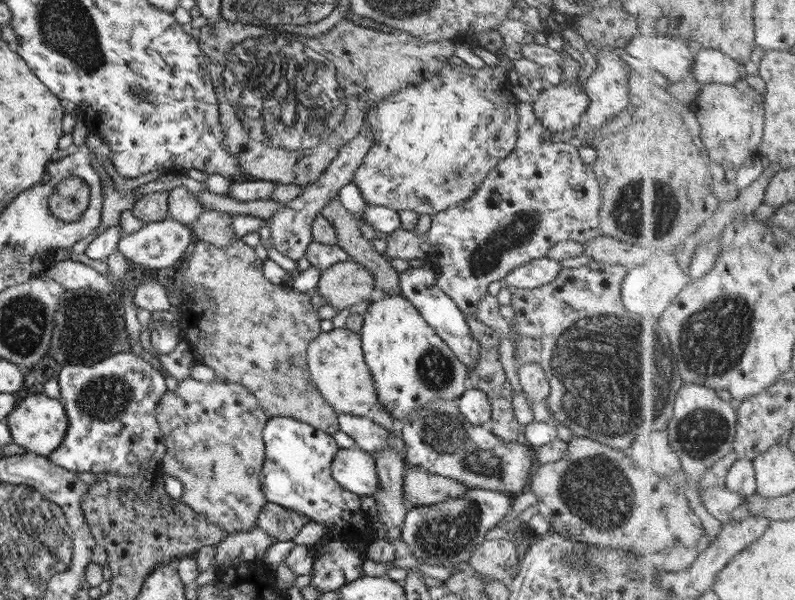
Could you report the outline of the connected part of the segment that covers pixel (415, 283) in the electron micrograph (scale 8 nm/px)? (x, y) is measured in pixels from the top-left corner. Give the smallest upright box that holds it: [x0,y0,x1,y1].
[398,267,480,376]

